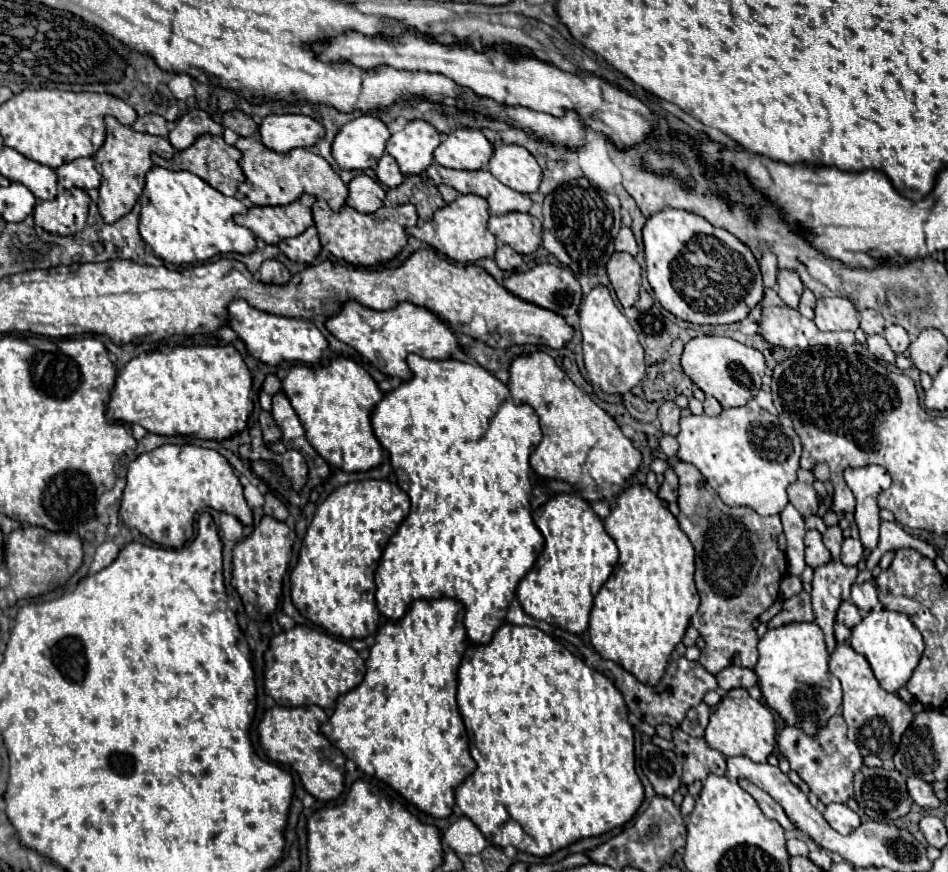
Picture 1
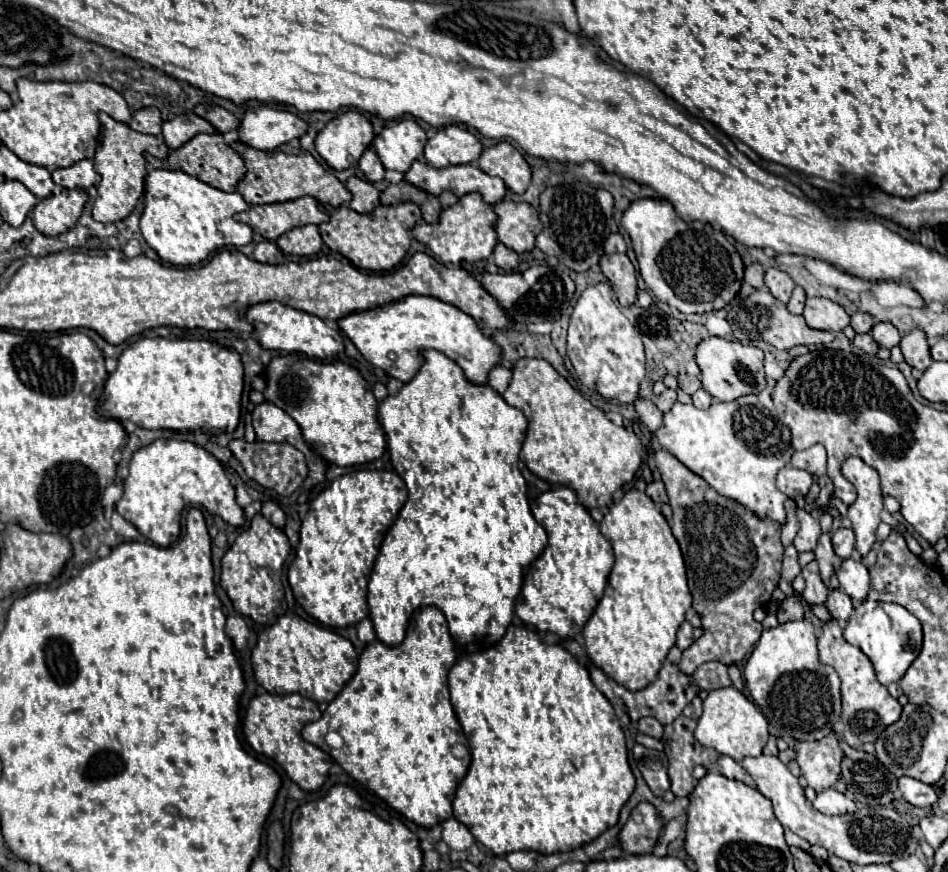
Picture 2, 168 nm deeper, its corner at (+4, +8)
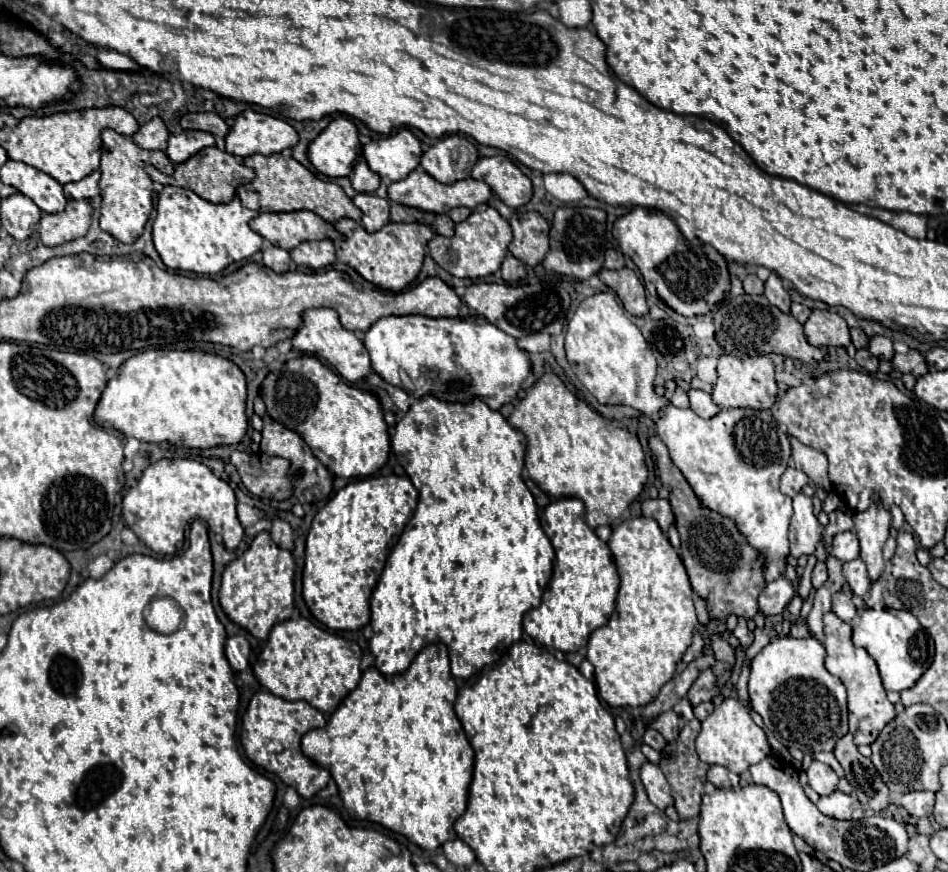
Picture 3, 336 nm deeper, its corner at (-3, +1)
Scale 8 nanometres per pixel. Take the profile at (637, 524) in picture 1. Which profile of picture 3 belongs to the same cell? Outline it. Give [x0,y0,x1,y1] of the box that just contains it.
[587,515,697,707]

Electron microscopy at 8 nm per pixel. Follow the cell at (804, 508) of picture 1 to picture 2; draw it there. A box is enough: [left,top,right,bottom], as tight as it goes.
[776,466,812,500]

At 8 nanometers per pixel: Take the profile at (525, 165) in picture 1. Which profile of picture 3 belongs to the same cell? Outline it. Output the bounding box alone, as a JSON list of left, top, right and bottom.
[471,155,533,209]

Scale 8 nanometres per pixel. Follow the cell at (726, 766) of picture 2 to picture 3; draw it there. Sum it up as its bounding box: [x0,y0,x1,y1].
[707,765,739,787]

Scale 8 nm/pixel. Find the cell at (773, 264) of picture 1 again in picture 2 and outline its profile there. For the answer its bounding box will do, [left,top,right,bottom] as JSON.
[744,264,764,288]

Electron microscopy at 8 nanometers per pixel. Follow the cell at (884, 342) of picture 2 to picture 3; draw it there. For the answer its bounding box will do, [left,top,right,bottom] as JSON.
[869,335,895,359]

